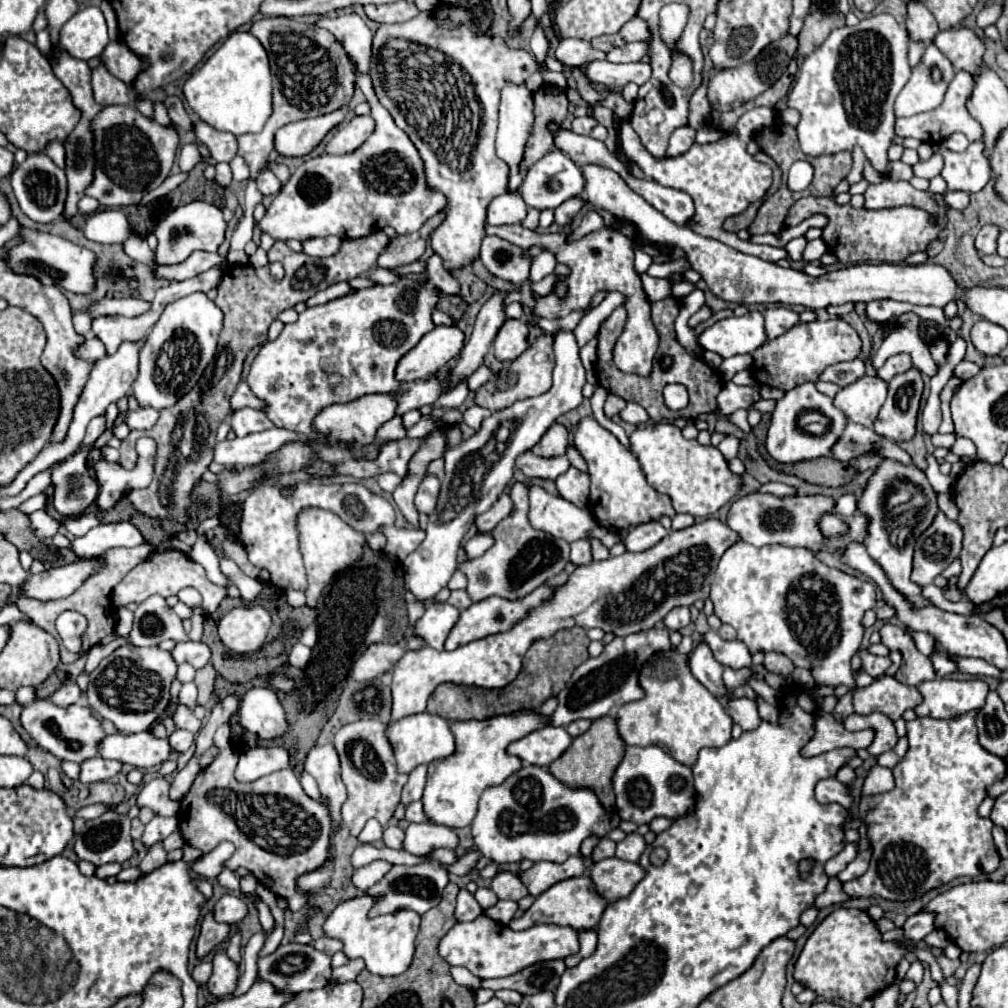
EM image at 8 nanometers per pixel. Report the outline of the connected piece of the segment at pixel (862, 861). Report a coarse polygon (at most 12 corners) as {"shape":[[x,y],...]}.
{"shape":[[872,848],[862,850],[840,874],[842,882],[868,870]]}

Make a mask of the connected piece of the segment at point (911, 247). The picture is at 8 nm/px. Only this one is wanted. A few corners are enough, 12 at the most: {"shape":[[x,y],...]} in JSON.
{"shape":[[800,198],[786,226],[824,214],[838,262],[902,262],[938,240],[938,220],[910,206],[868,210]]}

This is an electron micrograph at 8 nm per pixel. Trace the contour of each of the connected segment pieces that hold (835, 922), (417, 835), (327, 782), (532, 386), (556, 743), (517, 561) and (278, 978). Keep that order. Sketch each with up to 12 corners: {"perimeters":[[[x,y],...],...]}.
{"perimeters":[[[838,908],[806,940],[794,980],[860,1006],[912,952],[868,912]],[[432,822],[408,826],[404,850],[428,854],[456,850],[452,828]],[[332,744],[314,746],[304,770],[330,800],[332,820],[340,822],[346,788]],[[540,336],[476,390],[492,412],[552,386],[552,336]],[[554,724],[512,742],[526,764],[550,766],[572,736]],[[528,488],[494,546],[458,568],[472,602],[520,598],[560,574],[566,540],[530,526]],[[312,944],[278,946],[258,976],[284,992],[324,988],[330,956]]]}

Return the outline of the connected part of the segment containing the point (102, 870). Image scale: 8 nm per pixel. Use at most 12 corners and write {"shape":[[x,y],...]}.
{"shape":[[118,862],[104,864],[96,868],[98,878],[116,876],[122,870]]}

